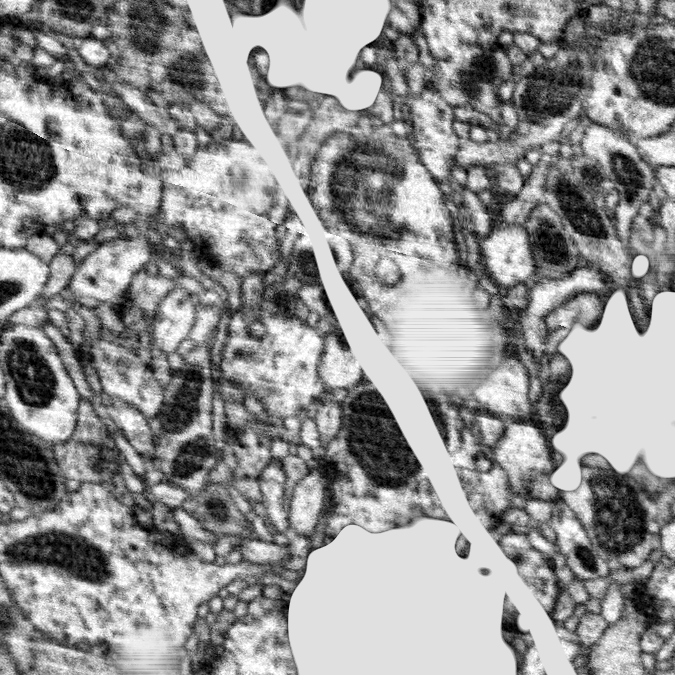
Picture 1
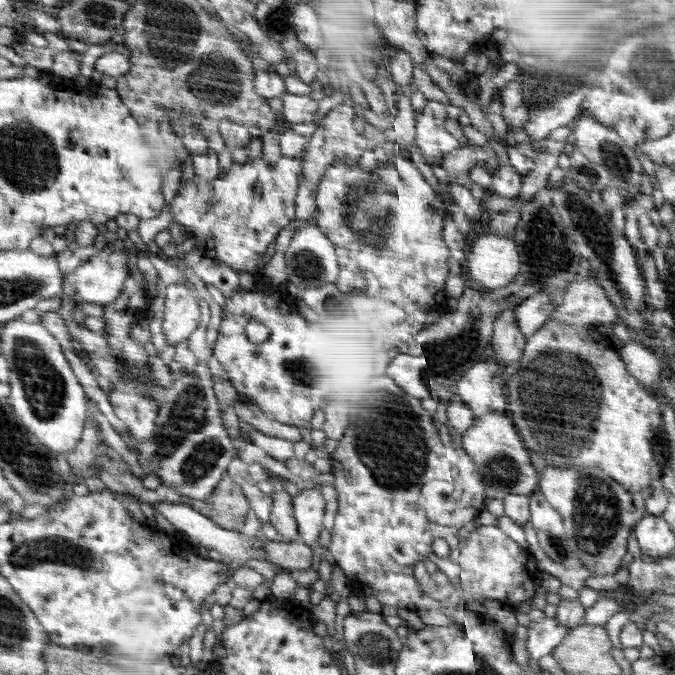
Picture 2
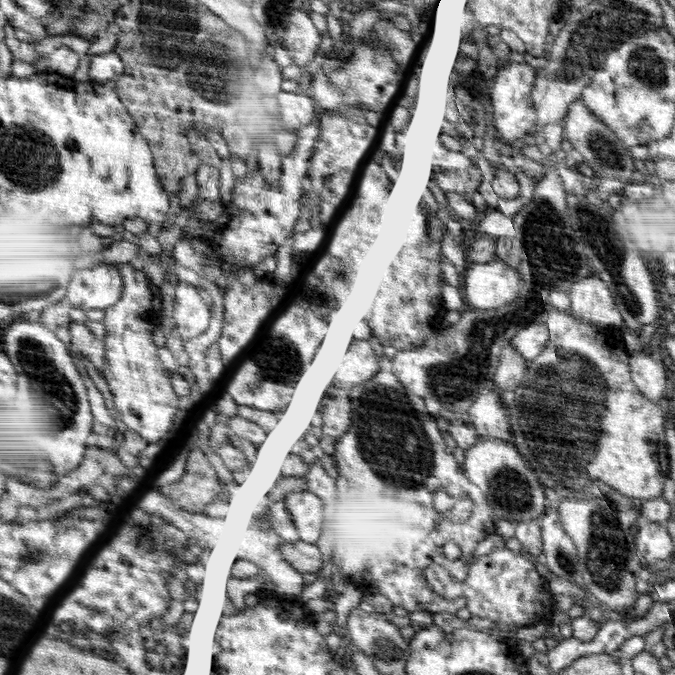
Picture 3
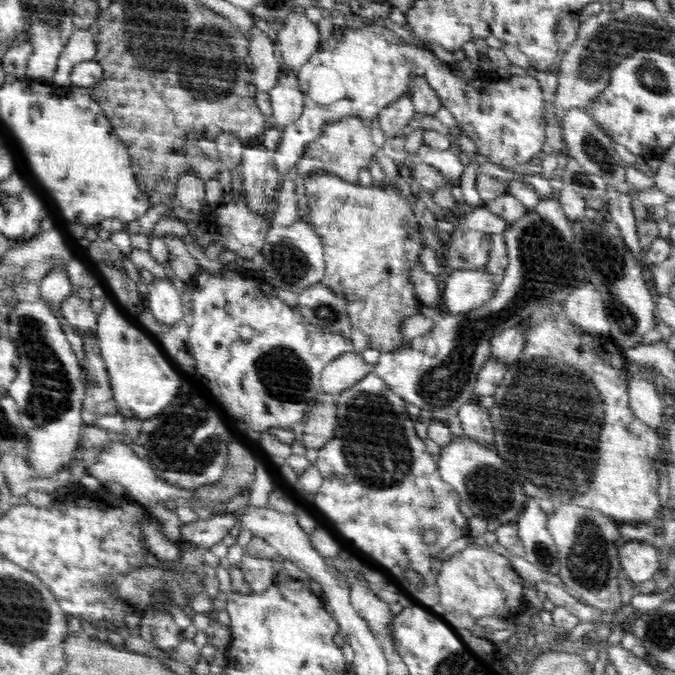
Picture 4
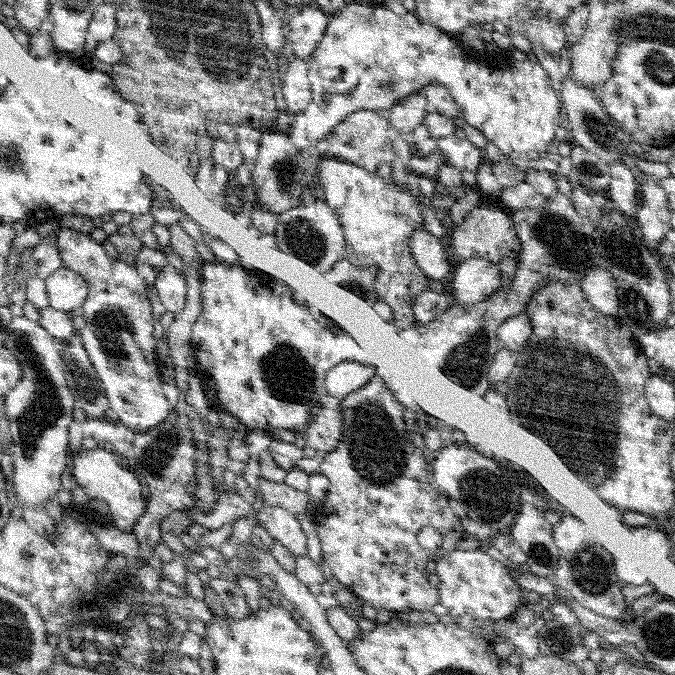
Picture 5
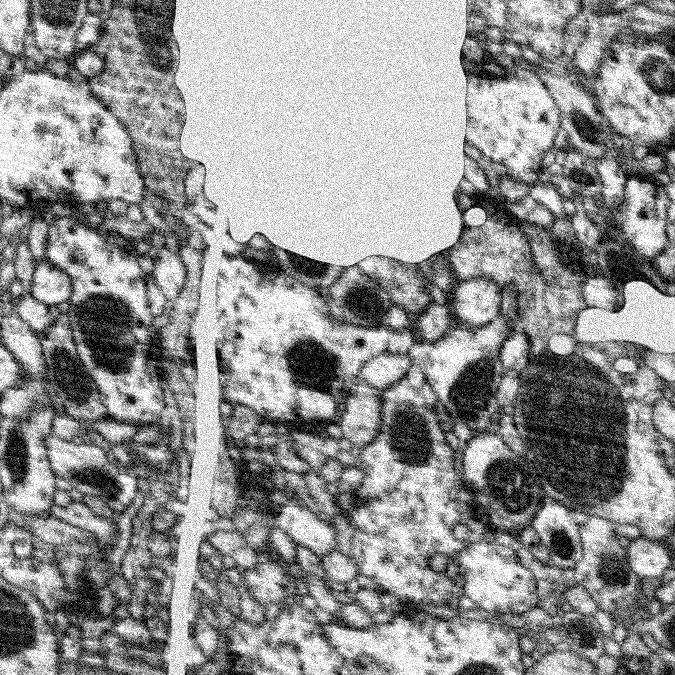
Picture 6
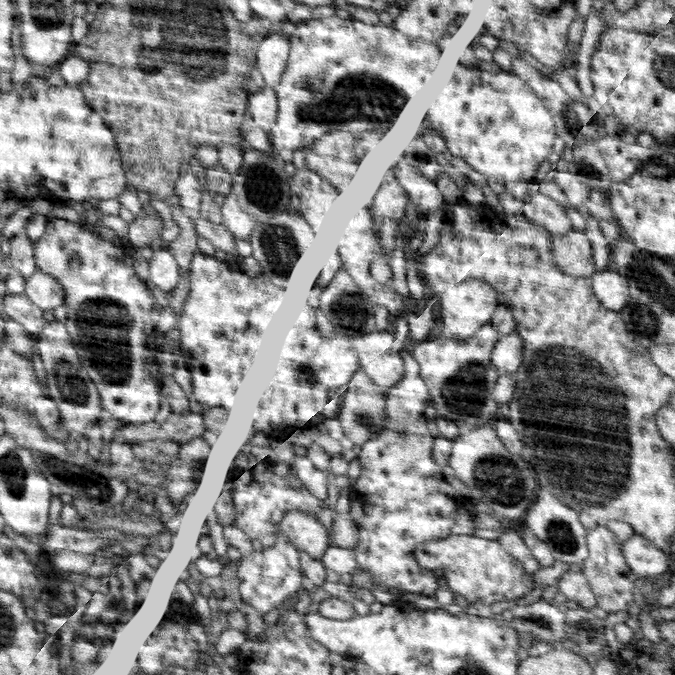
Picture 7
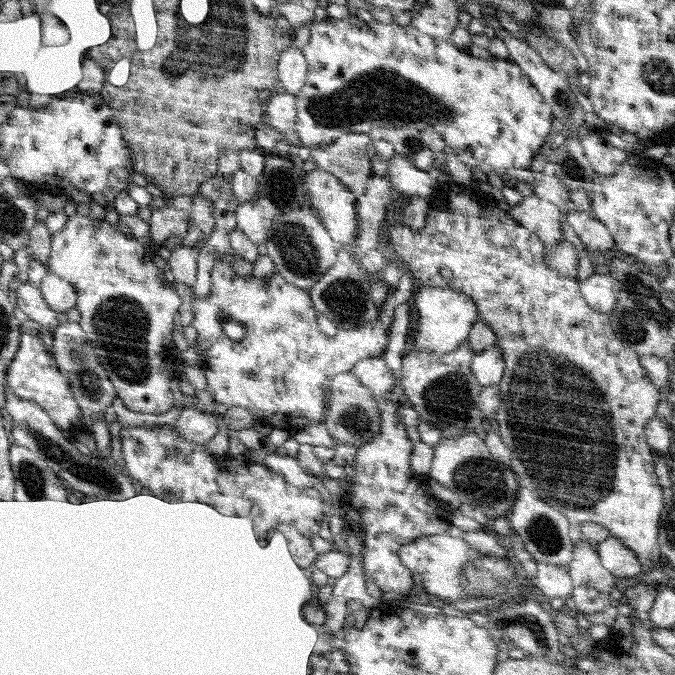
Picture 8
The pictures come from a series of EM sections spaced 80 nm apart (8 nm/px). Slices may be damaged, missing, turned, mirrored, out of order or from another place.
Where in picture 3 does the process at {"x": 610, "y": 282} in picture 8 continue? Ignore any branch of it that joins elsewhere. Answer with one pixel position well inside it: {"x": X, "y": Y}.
{"x": 591, "y": 301}

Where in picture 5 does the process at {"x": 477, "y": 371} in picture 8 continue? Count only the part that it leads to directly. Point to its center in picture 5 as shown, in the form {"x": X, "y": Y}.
{"x": 515, "y": 334}

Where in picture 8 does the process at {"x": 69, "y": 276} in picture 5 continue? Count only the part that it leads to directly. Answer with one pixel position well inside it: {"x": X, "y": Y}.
{"x": 61, "y": 297}

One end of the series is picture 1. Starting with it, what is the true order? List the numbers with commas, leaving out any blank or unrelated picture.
1, 2, 3, 4, 5, 6, 7, 8

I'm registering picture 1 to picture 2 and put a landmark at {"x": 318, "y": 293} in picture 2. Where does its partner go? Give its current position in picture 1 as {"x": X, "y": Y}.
{"x": 318, "y": 290}

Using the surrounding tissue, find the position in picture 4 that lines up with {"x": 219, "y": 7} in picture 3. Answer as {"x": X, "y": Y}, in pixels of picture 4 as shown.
{"x": 214, "y": 6}

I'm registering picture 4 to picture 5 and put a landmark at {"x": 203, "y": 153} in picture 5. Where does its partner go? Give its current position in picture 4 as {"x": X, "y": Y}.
{"x": 184, "y": 172}

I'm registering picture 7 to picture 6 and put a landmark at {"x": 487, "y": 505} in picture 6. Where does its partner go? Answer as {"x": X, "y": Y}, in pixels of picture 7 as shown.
{"x": 481, "y": 499}

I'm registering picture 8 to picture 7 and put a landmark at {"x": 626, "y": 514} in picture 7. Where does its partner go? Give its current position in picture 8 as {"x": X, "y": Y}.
{"x": 610, "y": 516}

